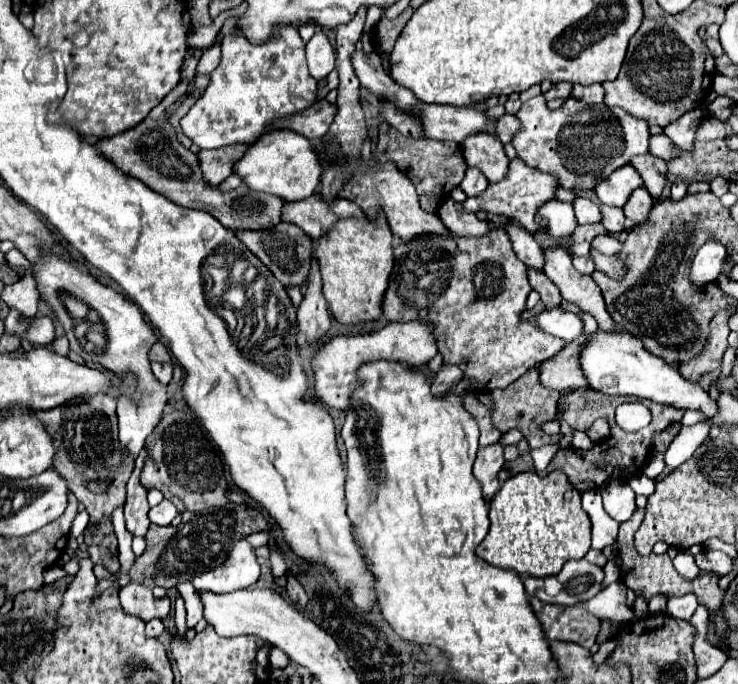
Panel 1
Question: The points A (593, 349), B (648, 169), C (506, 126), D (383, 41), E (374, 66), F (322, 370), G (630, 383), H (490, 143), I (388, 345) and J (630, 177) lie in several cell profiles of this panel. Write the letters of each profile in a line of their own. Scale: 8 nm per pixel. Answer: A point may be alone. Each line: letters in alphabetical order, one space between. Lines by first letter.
A G
B
C
D
E
F I
H
J

